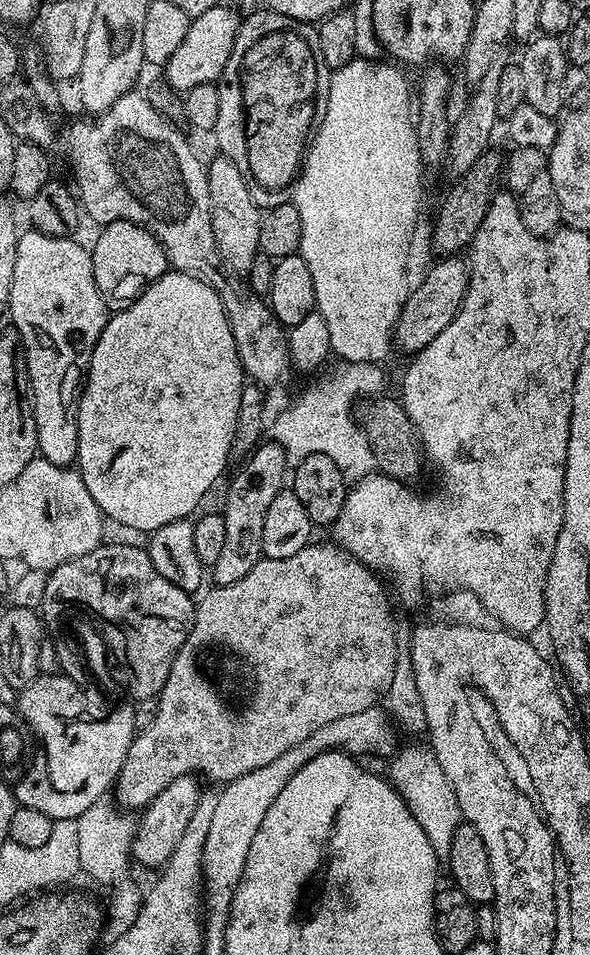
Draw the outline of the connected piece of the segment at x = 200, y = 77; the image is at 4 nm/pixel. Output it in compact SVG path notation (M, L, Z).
M217 6L201 16L191 17L186 38L182 38L178 50L174 50L174 54L170 54L168 61L162 65L165 82L178 94L185 94L202 83L219 81L242 23L241 17L231 7L228 8Z

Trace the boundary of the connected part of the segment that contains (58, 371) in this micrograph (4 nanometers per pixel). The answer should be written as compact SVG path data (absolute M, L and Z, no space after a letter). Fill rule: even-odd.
M35 230L21 231L18 235L18 258L14 258L14 286L10 286L10 302L6 309L7 315L12 315L11 327L18 330L18 334L24 343L24 357L28 367L28 386L30 389L30 403L32 405L32 417L36 427L36 447L39 455L46 462L54 462L54 466L63 468L75 465L78 454L78 418L76 410L80 406L80 394L82 381L88 371L88 363L92 361L92 351L100 337L100 331L106 326L110 315L107 306L104 305L102 294L98 294L98 286L94 282L94 270L92 269L92 253L87 247L79 244L79 239L66 236L51 236Z

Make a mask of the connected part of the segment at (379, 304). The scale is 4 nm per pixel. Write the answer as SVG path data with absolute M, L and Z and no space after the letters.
M379 59L351 60L346 66L335 69L331 73L328 85L328 101L322 109L322 115L314 129L314 135L306 149L302 167L296 177L296 183L290 192L291 203L296 205L298 218L302 218L302 238L298 255L310 266L310 278L314 280L315 311L326 318L326 326L330 330L330 346L341 361L349 364L366 362L383 365L388 351L394 348L396 323L402 314L402 306L408 300L410 283L408 284L408 247L412 244L412 235L416 232L416 219L420 216L420 172L422 165L419 159L418 142L414 127L414 100L408 97L408 84L401 69L395 63L382 64Z

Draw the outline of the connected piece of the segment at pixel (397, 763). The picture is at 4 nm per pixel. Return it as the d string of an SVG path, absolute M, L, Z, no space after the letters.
M416 744L410 745L409 748L401 747L396 755L387 761L386 776L396 793L406 802L406 806L410 806L410 814L414 814L418 826L422 826L426 838L430 838L430 846L434 846L436 857L442 862L447 861L462 817L454 786L450 786L446 770L442 770L431 747L419 748Z

